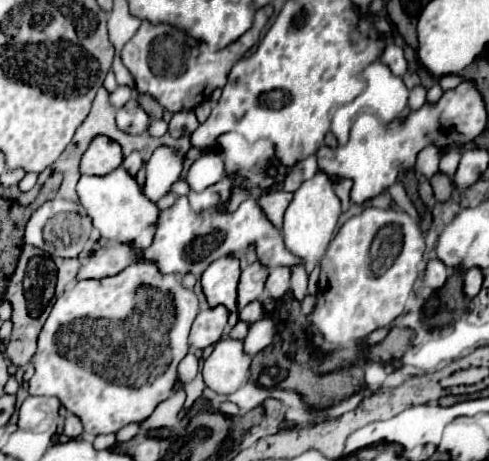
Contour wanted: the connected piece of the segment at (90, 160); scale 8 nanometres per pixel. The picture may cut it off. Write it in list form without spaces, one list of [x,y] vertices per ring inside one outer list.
[[[105,135],[91,139],[87,151],[81,157],[79,171],[83,175],[107,175],[121,165],[121,145]]]

